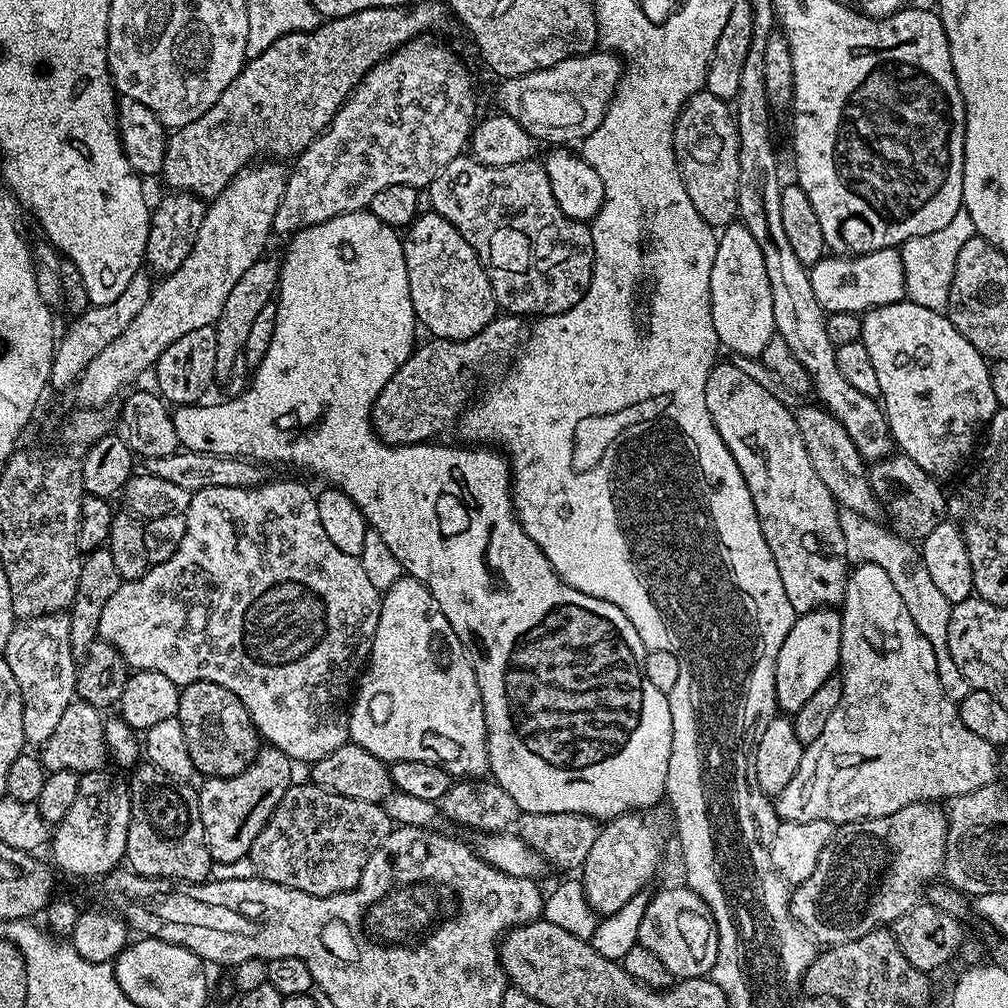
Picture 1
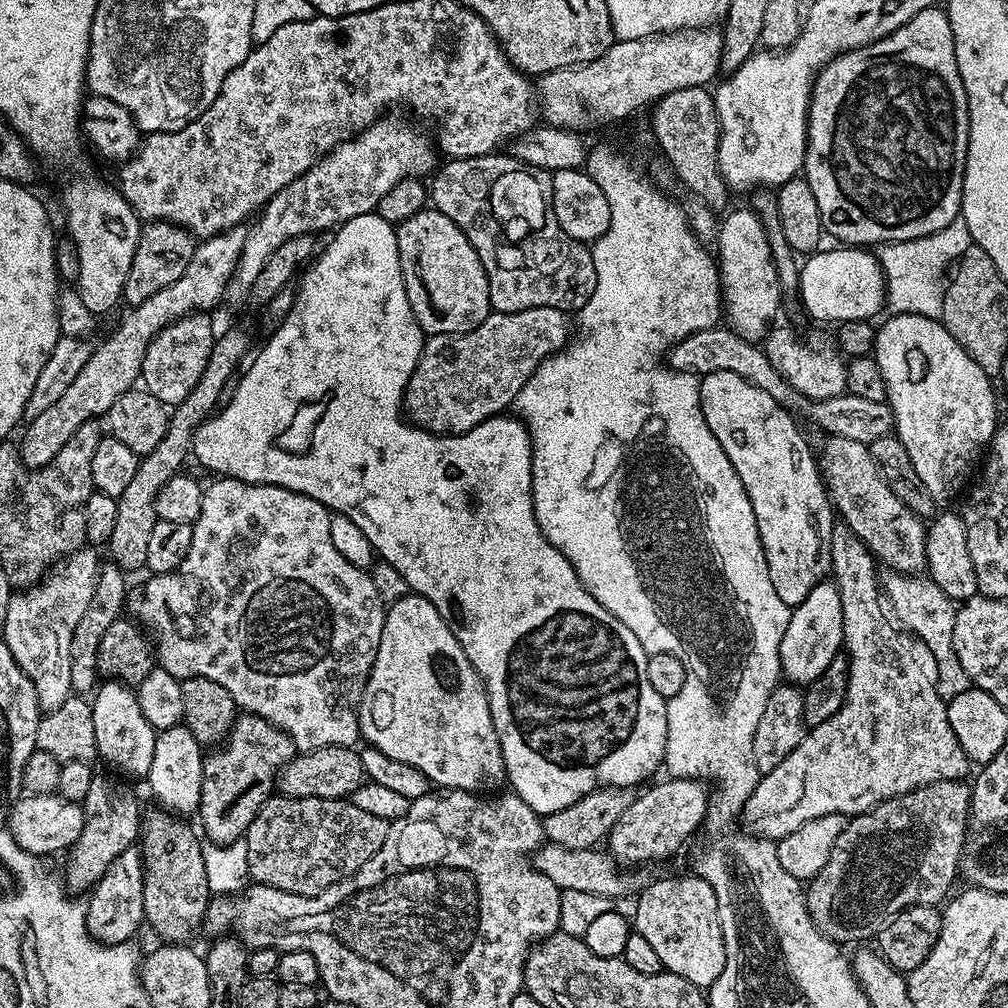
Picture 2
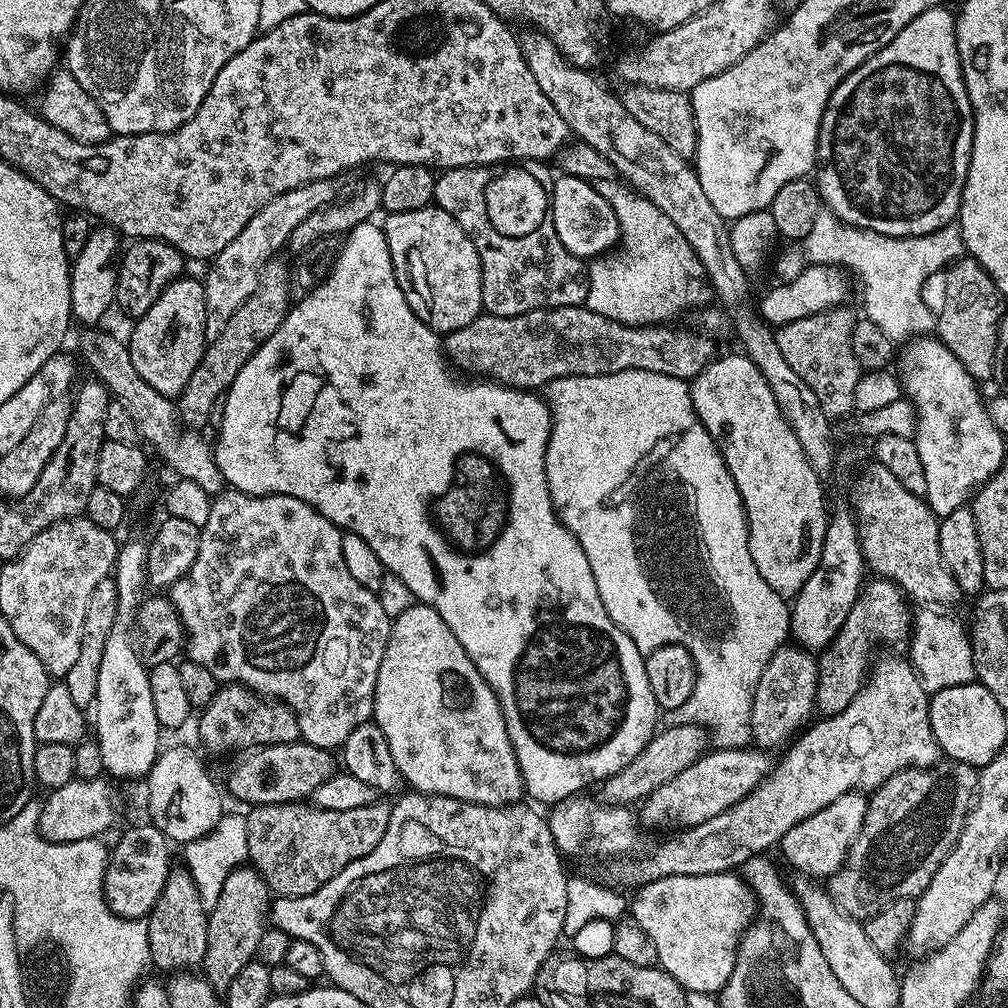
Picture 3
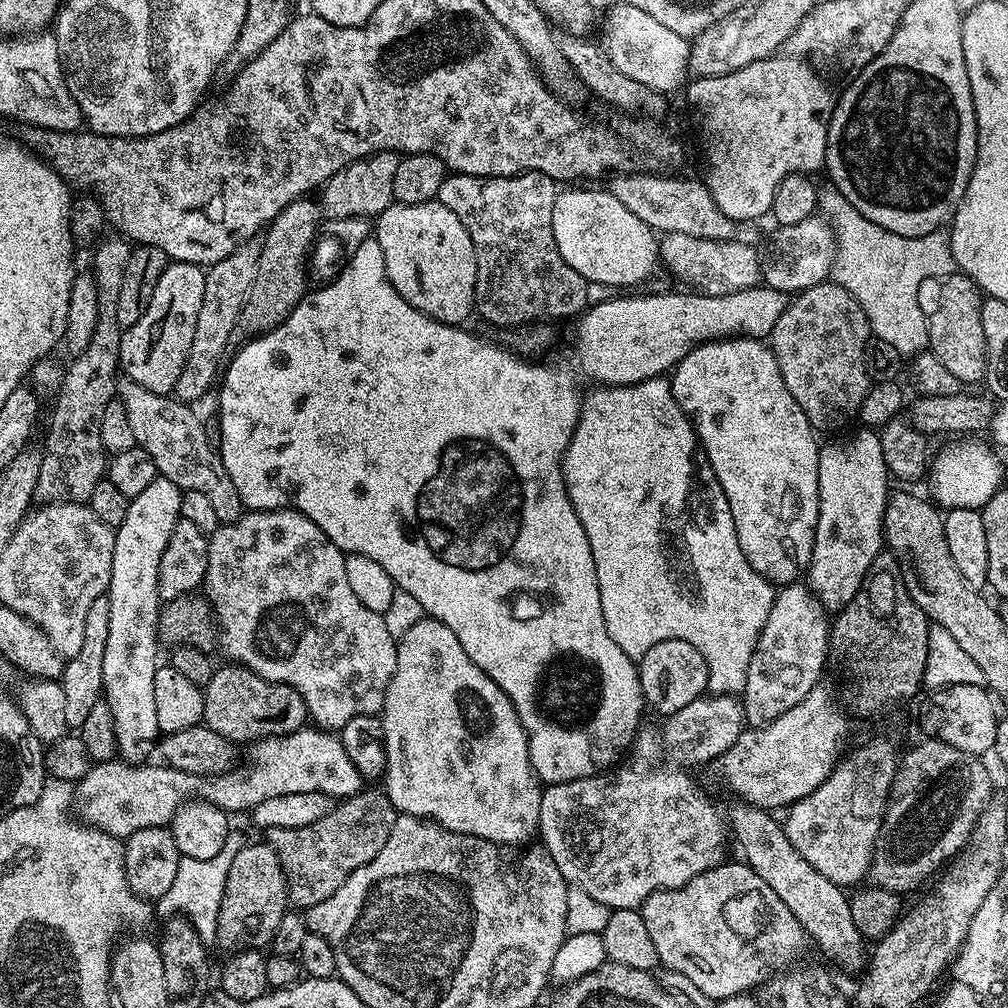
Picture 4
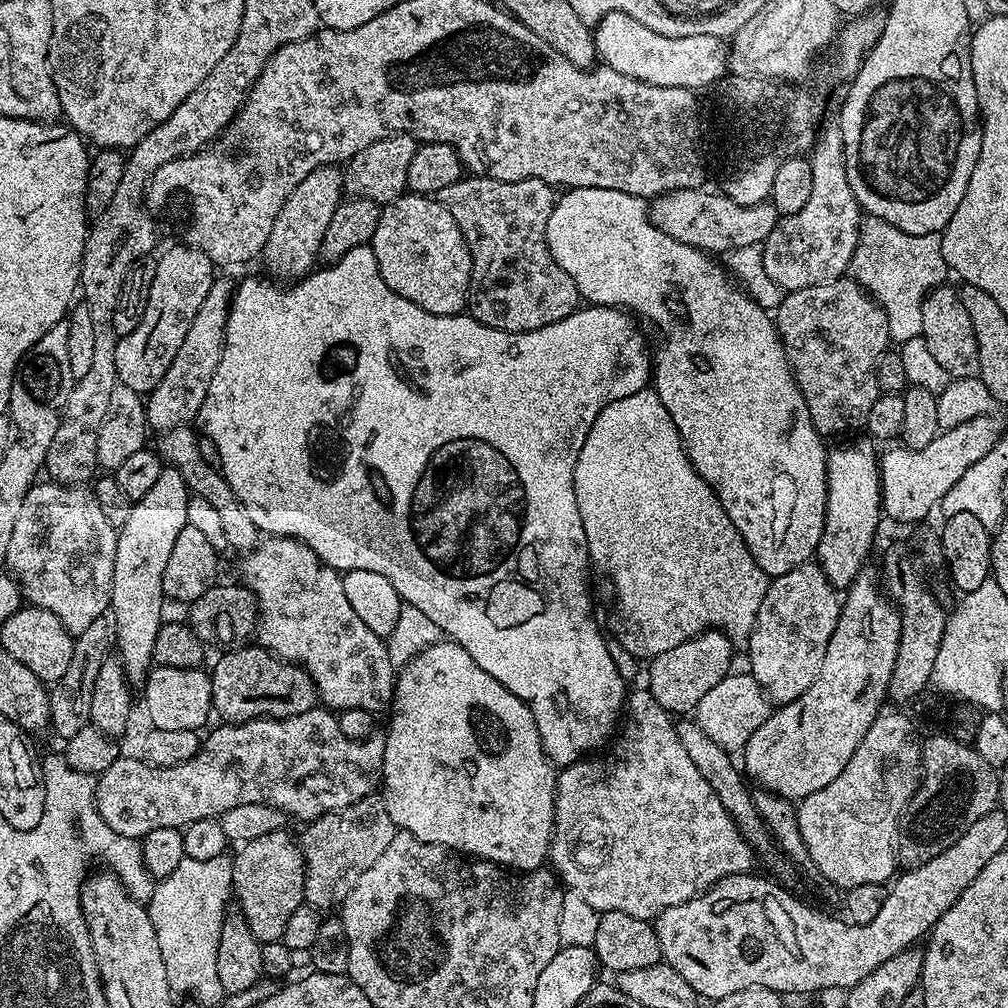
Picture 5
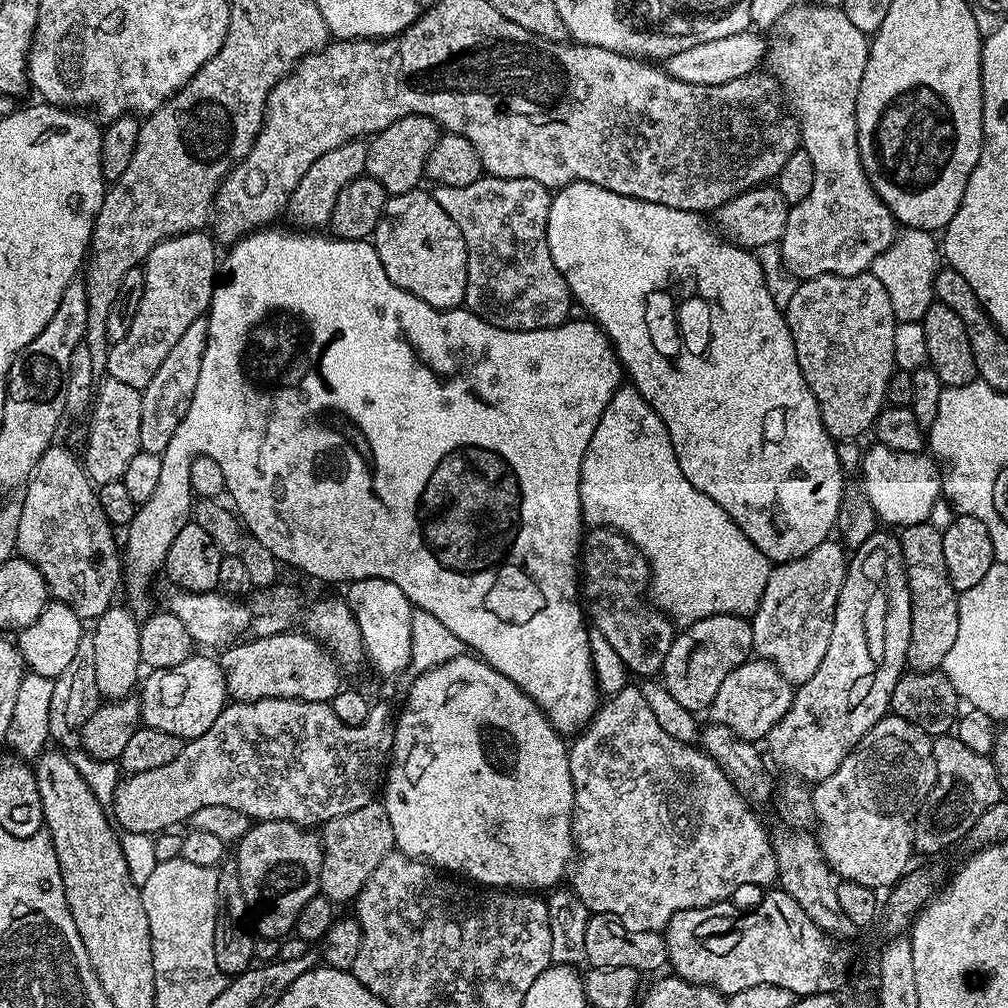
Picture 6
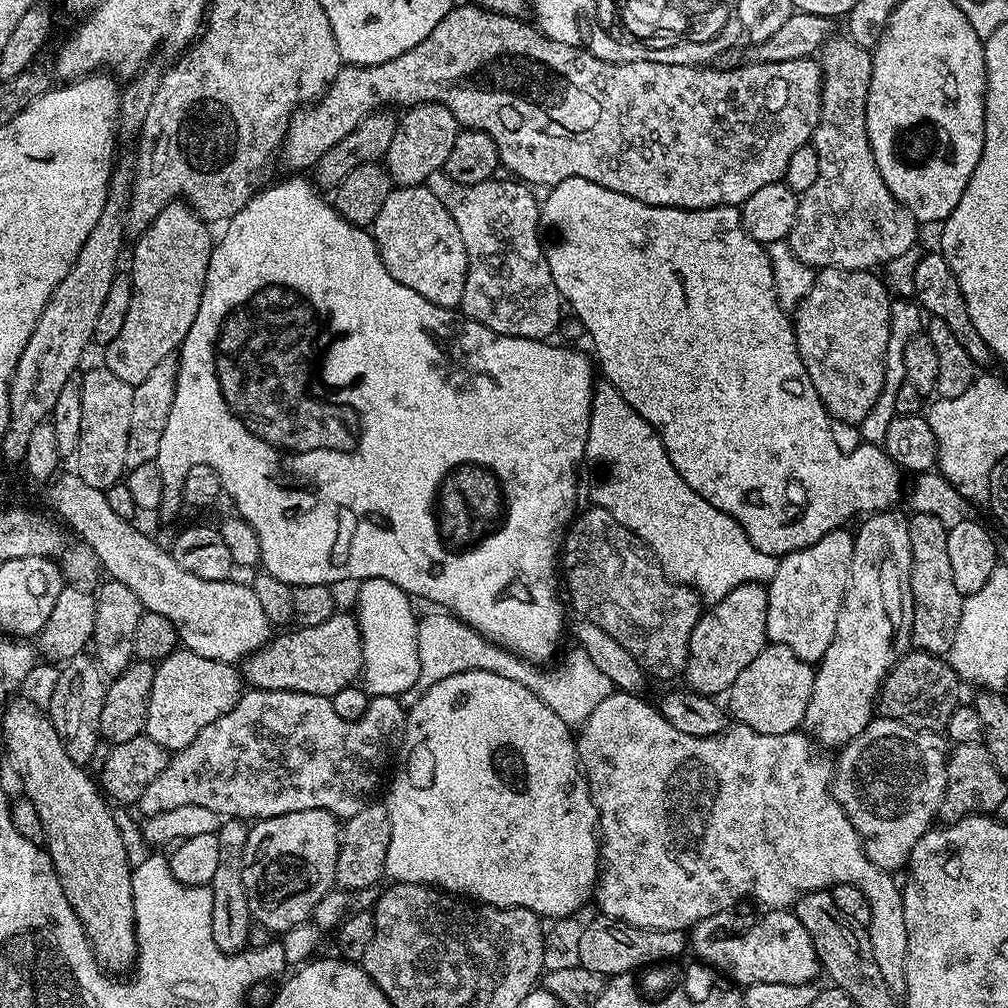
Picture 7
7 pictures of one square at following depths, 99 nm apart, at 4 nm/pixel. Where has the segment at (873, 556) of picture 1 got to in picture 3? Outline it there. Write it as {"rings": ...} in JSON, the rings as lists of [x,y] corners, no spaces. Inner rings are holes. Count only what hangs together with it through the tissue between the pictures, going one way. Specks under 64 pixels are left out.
{"rings":[[[932,606],[921,607],[912,617],[912,635],[910,645],[912,644],[912,656],[910,663],[912,669],[918,674],[922,686],[928,693],[934,693],[938,690],[946,690],[946,686],[962,686],[970,684],[976,680],[976,667],[972,657],[972,642],[969,633],[952,616],[947,616],[947,611],[937,610]]]}

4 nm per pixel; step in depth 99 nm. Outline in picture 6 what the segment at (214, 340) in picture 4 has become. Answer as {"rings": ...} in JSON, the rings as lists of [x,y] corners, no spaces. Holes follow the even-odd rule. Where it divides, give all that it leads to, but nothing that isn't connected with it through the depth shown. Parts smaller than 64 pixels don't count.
{"rings":[[[207,319],[190,322],[186,334],[182,334],[170,354],[166,354],[166,362],[158,366],[158,374],[154,374],[154,378],[150,378],[141,391],[142,426],[138,433],[141,452],[160,454],[166,450],[166,446],[170,446],[170,438],[174,438],[178,422],[182,422],[182,418],[186,418],[186,410],[190,410],[190,398],[194,398],[194,386],[198,386],[198,374],[202,370],[202,354],[206,350],[207,341]]]}

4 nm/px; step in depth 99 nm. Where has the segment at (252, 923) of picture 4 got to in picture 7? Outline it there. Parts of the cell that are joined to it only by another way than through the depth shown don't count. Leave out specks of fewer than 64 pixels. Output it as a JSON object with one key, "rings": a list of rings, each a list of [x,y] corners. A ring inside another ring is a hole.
{"rings":[[[320,809],[257,819],[249,827],[242,858],[242,882],[246,882],[246,898],[255,923],[268,927],[273,934],[283,934],[294,926],[311,921],[314,906],[318,906],[322,894],[329,892],[336,884],[341,827],[341,821],[334,813]]]}

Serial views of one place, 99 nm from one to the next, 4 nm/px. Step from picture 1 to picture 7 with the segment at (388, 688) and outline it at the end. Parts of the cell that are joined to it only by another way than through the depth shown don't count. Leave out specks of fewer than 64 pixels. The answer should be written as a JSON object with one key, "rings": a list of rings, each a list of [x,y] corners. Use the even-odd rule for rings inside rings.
{"rings":[[[466,670],[458,674],[450,674],[450,678],[442,678],[442,682],[434,682],[421,692],[418,702],[414,702],[412,708],[407,709],[405,718],[405,728],[402,741],[402,755],[404,761],[400,764],[400,769],[396,772],[396,777],[392,780],[392,793],[386,799],[386,807],[390,814],[390,850],[386,850],[386,866],[384,867],[385,877],[389,881],[397,884],[427,884],[431,887],[441,889],[449,894],[455,894],[460,898],[471,898],[473,901],[489,904],[495,908],[525,908],[536,913],[541,918],[572,918],[577,915],[576,911],[583,906],[587,900],[591,901],[594,896],[596,881],[600,874],[600,838],[598,835],[598,821],[596,819],[596,807],[592,801],[592,791],[588,785],[588,779],[584,776],[584,769],[580,767],[580,759],[576,753],[576,736],[573,729],[542,698],[538,698],[522,682],[514,682],[514,678],[502,678],[502,674],[490,674],[486,670]]]}

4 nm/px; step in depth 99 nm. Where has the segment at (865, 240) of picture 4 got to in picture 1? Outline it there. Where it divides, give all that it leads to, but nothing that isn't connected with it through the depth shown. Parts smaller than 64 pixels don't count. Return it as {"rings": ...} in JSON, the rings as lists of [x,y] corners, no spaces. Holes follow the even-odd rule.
{"rings":[[[961,206],[958,214],[954,214],[954,218],[950,218],[950,222],[942,226],[942,230],[918,234],[918,238],[910,238],[899,245],[902,270],[906,274],[907,299],[918,306],[926,306],[926,310],[944,312],[950,298],[950,282],[954,282],[954,266],[958,263],[958,253],[974,235],[974,222],[970,222],[970,214]]]}

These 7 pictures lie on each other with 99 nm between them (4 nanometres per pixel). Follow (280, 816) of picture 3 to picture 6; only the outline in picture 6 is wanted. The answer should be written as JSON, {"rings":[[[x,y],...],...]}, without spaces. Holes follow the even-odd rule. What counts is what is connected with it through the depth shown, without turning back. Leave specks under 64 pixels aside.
{"rings":[[[373,802],[361,806],[353,813],[330,818],[322,824],[318,832],[320,844],[324,848],[322,874],[320,875],[320,892],[333,905],[341,906],[355,901],[362,886],[378,870],[378,862],[386,858],[396,848],[394,826],[390,826],[390,814],[386,814],[383,803]]]}

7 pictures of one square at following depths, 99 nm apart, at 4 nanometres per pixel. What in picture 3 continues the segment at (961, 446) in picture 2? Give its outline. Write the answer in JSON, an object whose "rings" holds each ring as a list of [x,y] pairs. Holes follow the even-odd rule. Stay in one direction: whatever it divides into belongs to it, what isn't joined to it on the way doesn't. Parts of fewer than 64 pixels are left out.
{"rings":[[[913,339],[903,345],[898,364],[899,360],[903,391],[916,408],[914,439],[926,473],[926,499],[932,513],[942,518],[965,507],[1000,469],[1006,459],[1006,436],[989,418],[985,401],[980,401],[977,380],[941,340]]]}

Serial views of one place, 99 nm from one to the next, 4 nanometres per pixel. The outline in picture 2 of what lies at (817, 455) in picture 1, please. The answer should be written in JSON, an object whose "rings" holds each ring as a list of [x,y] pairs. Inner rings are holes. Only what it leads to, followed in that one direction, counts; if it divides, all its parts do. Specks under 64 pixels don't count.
{"rings":[[[828,436],[825,441],[824,449],[818,452],[818,462],[829,499],[833,509],[838,513],[839,519],[848,524],[850,530],[854,530],[854,534],[858,534],[858,538],[862,538],[864,545],[871,550],[872,555],[885,569],[909,574],[923,573],[928,566],[926,558],[928,530],[925,521],[918,514],[914,514],[914,510],[910,510],[910,506],[906,506],[906,502],[902,502],[902,498],[898,498],[894,494],[894,490],[890,490],[884,473],[881,472],[870,454],[868,445],[854,442],[854,438],[838,438],[837,436]]]}

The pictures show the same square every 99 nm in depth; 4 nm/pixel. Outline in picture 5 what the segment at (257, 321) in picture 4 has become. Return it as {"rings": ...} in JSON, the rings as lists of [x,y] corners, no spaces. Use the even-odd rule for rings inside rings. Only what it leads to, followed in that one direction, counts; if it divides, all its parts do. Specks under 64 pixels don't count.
{"rings":[[[339,167],[319,168],[306,176],[298,184],[298,190],[286,198],[282,210],[278,210],[278,218],[274,218],[274,226],[270,230],[270,238],[266,238],[266,246],[262,253],[262,261],[280,280],[296,282],[308,275],[317,267],[320,247],[329,229],[334,212],[342,201],[344,192],[344,173]]]}

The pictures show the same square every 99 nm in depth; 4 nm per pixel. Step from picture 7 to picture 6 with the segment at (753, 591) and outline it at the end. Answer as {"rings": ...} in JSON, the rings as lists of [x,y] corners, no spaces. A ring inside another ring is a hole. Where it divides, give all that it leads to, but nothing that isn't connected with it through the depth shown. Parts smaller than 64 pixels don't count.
{"rings":[[[723,612],[710,618],[702,618],[677,631],[670,646],[670,654],[666,654],[662,683],[666,690],[670,690],[670,694],[674,694],[681,706],[686,706],[686,710],[697,714],[707,713],[714,702],[714,694],[718,694],[718,689],[726,679],[726,674],[742,666],[753,655],[753,642],[752,625],[745,617]]]}

